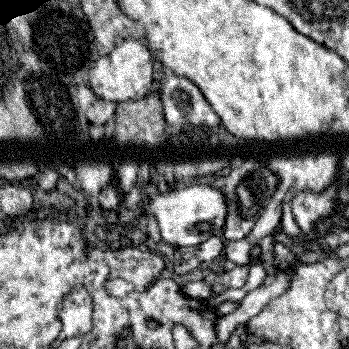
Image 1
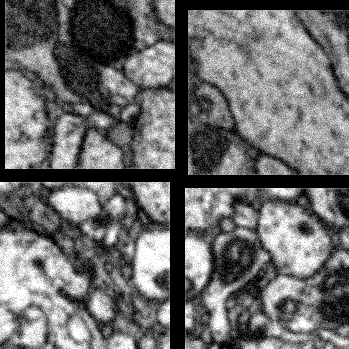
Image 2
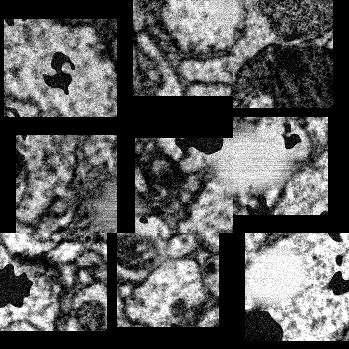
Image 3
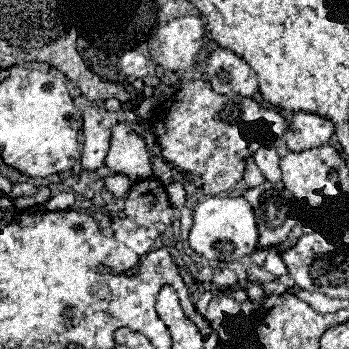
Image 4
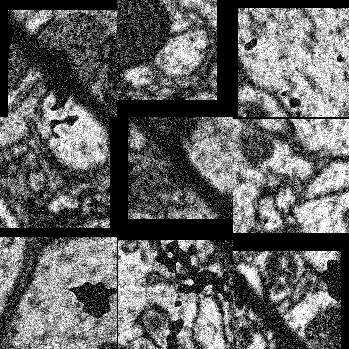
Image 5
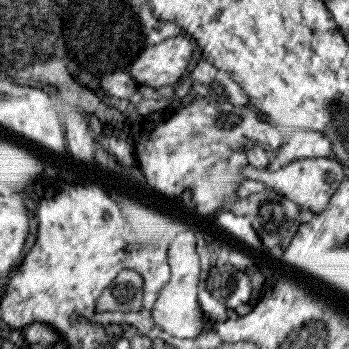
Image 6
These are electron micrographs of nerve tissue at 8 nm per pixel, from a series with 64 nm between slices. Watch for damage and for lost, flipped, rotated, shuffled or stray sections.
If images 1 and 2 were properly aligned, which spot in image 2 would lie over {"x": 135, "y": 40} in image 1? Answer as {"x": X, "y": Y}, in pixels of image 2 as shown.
{"x": 168, "y": 43}

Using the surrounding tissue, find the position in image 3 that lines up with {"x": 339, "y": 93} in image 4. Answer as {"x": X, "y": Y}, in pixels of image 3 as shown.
{"x": 292, "y": 316}

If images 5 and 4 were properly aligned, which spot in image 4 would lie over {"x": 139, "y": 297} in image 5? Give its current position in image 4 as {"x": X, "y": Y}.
{"x": 93, "y": 291}

